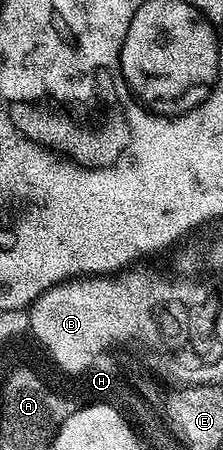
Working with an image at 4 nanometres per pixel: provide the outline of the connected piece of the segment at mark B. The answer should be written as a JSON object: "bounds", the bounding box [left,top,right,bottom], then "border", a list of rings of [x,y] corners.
{"bounds":[27,265,158,371],"border":[[[136,265],[119,272],[115,277],[81,277],[57,283],[46,293],[39,295],[27,308],[31,321],[35,324],[36,334],[52,348],[52,354],[66,368],[77,371],[88,364],[93,355],[101,348],[108,347],[117,340],[146,334],[150,322],[150,308],[153,307],[158,290],[158,271],[152,265]]]}

